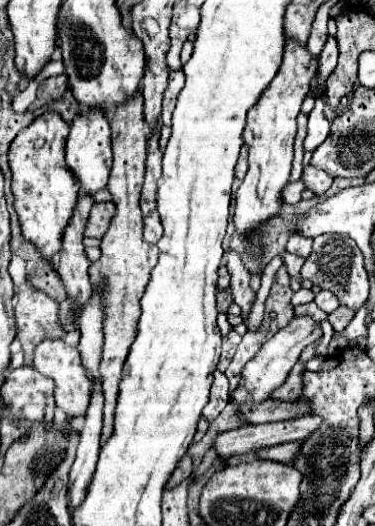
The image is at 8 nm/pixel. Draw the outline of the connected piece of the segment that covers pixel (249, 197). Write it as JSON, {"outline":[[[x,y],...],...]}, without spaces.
{"outline":[[[292,40],[286,42],[284,62],[270,82],[270,86],[260,96],[258,104],[250,110],[246,128],[244,128],[244,144],[250,154],[250,168],[246,178],[242,180],[236,192],[236,210],[234,210],[234,226],[242,244],[246,246],[250,260],[260,260],[264,256],[264,244],[254,240],[254,230],[258,230],[264,222],[278,216],[282,210],[282,190],[290,180],[292,166],[292,144],[296,136],[296,116],[300,112],[304,96],[310,92],[310,78],[316,72],[316,62],[310,58],[306,46],[300,46]]]}

